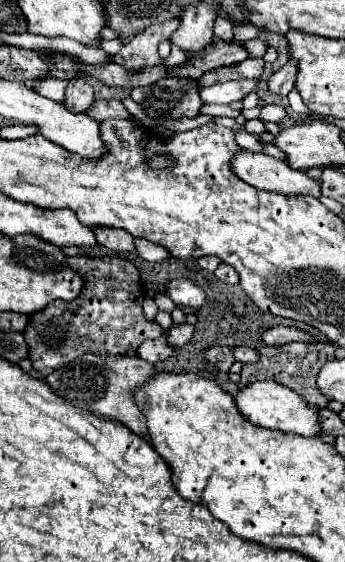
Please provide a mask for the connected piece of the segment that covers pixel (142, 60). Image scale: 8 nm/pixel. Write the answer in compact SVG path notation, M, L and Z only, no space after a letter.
M177 16L175 20L145 28L143 32L139 32L139 36L135 36L135 40L131 40L127 46L123 46L123 50L115 54L115 62L125 66L127 70L159 64L157 44L163 40L169 40L171 32L175 32L179 24L181 24L181 16Z

